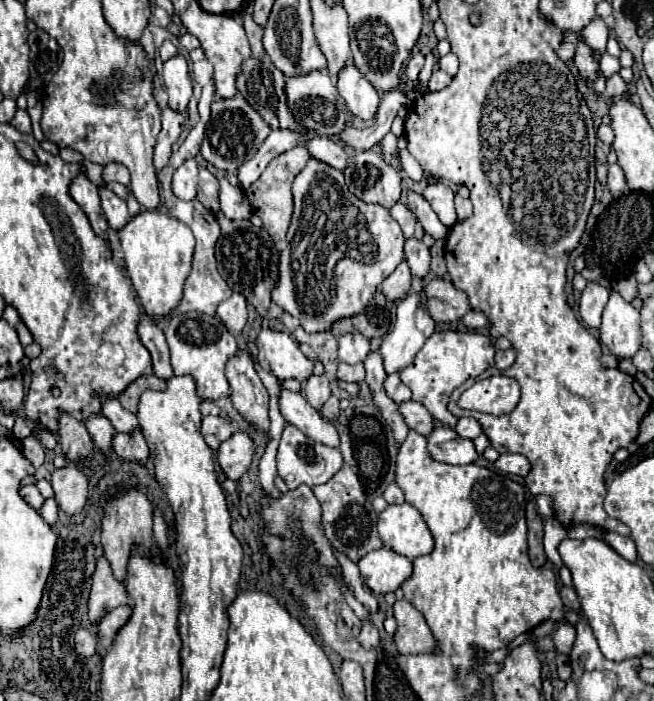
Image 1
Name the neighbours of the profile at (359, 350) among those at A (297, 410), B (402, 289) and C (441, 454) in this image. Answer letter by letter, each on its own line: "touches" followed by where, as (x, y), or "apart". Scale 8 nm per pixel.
A: apart
B: apart
C: apart

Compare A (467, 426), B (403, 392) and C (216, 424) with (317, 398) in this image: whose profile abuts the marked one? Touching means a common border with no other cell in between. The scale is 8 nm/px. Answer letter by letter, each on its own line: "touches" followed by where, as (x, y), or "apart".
A: apart
B: apart
C: apart

